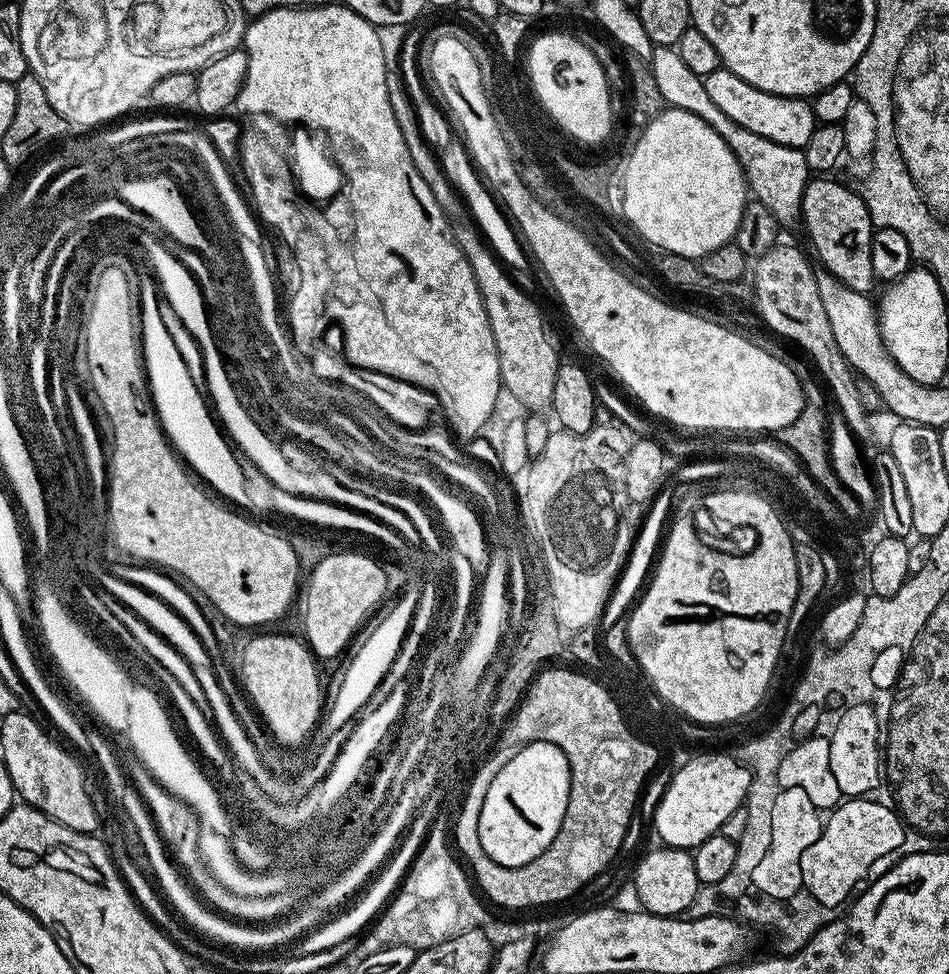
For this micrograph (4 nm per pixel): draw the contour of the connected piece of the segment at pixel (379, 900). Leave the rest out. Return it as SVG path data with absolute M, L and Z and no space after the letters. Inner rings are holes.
M426 797L419 805L419 810L411 828L407 829L403 840L399 843L397 850L385 865L385 868L371 881L371 884L366 888L370 896L366 898L366 902L352 914L346 916L342 920L338 920L336 924L332 924L330 928L320 927L310 934L304 936L300 941L295 943L296 956L309 956L314 953L322 953L331 951L341 947L340 944L348 938L353 939L364 927L367 927L375 916L385 907L385 904L395 895L399 889L400 884L403 883L411 864L416 859L420 849L423 847L424 841L427 839L429 828L431 828L432 821L439 815L440 805L436 797ZM374 881L374 882L373 882ZM373 882L373 883L372 883Z

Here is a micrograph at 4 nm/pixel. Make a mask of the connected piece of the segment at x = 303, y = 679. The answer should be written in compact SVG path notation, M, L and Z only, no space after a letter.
M256 636L252 641L245 643L243 645L242 651L239 653L238 659L240 659L240 672L244 675L244 680L242 678L242 688L246 693L248 700L251 703L252 708L258 713L259 719L263 721L266 725L267 731L271 733L273 737L281 745L284 746L300 746L304 739L312 732L312 727L316 724L316 719L318 721L322 716L322 708L320 712L320 676L316 673L316 663L318 663L317 657L313 655L310 651L307 643L303 639L297 638L295 640L292 636Z

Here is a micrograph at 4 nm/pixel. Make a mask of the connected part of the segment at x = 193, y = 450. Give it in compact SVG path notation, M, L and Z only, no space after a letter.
M145 270L140 276L140 284L138 280L138 327L144 366L148 373L148 386L152 403L156 405L156 414L169 441L178 449L179 455L187 461L190 468L192 463L191 471L209 489L217 488L225 496L225 501L233 500L228 501L233 505L244 504L248 500L250 488L246 483L241 461L236 461L237 453L234 448L232 453L231 446L224 441L225 433L218 427L206 400L204 405L204 400L200 397L201 389L190 378L190 370L186 370L186 362L182 362L182 354L178 354L174 338L170 338L166 326L162 323L161 303L162 293L158 281L151 271Z

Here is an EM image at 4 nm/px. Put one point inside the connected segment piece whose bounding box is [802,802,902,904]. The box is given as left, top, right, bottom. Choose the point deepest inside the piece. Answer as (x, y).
(859, 833)

